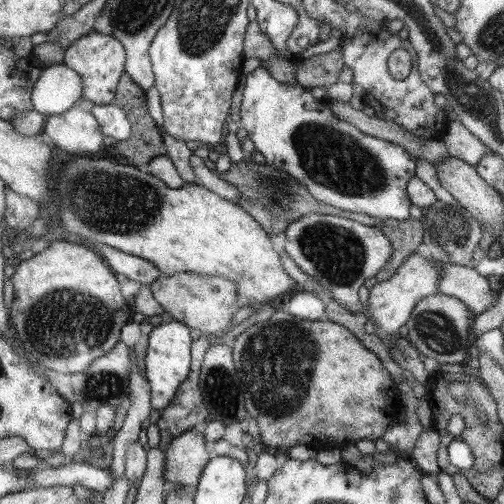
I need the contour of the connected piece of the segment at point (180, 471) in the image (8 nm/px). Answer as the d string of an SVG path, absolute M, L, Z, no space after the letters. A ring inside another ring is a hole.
M194 428L188 429L167 445L164 450L164 479L171 483L171 488L191 486L193 489L198 485L201 470L209 460L203 435Z

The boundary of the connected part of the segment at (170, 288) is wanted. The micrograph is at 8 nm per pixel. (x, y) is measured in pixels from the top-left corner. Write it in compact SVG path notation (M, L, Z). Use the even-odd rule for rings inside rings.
M182 272L168 277L159 276L148 287L153 299L173 320L183 322L200 334L215 334L225 330L231 322L231 308L237 300L238 286L225 277Z

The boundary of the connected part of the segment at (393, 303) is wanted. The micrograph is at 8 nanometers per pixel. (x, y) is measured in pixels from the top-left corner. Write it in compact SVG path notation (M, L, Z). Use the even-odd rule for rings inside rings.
M420 250L408 255L391 278L375 283L369 289L367 300L369 308L366 311L374 320L376 327L384 330L386 335L397 333L399 326L406 324L413 313L414 306L421 299L438 294L440 272L442 272L440 262L429 258L423 250Z

